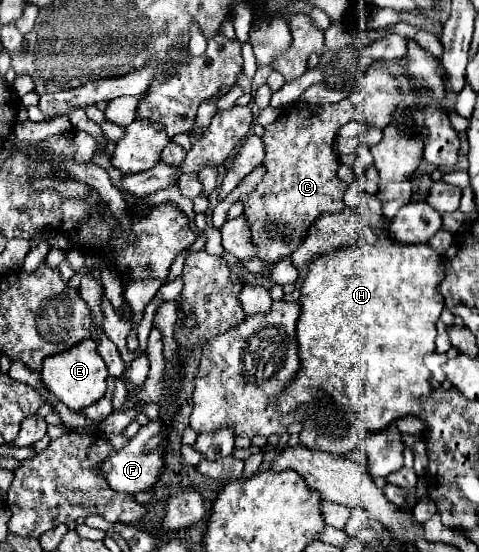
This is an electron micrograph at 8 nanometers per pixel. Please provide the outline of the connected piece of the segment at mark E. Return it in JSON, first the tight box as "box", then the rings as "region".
{"box":[41,339,107,409],"region":[[[83,339],[81,343],[69,347],[63,353],[55,353],[45,357],[41,379],[47,383],[49,391],[63,401],[69,409],[89,407],[91,403],[99,401],[105,395],[105,379],[107,379],[107,365],[97,353],[97,343],[93,339]]]}

